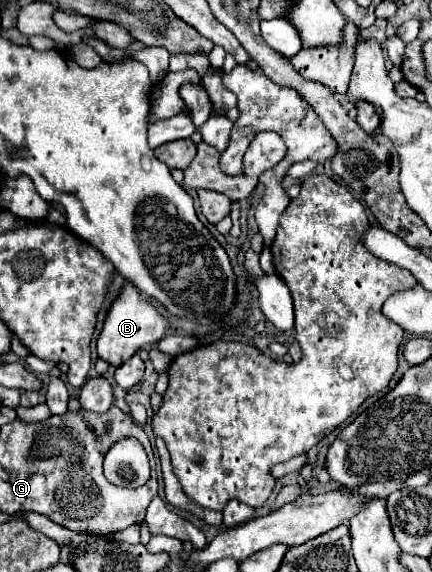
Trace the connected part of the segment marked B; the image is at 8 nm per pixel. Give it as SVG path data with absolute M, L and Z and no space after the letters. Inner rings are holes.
M129 283L123 287L121 295L117 297L117 301L111 305L109 313L107 313L107 319L105 319L105 325L103 325L103 331L97 339L97 353L99 353L99 359L107 361L109 365L113 367L119 367L123 365L131 355L135 355L139 349L147 347L147 345L153 345L157 343L163 335L167 335L171 329L167 325L167 319L161 317L157 313L157 309L147 303L139 291L135 287L131 287Z

